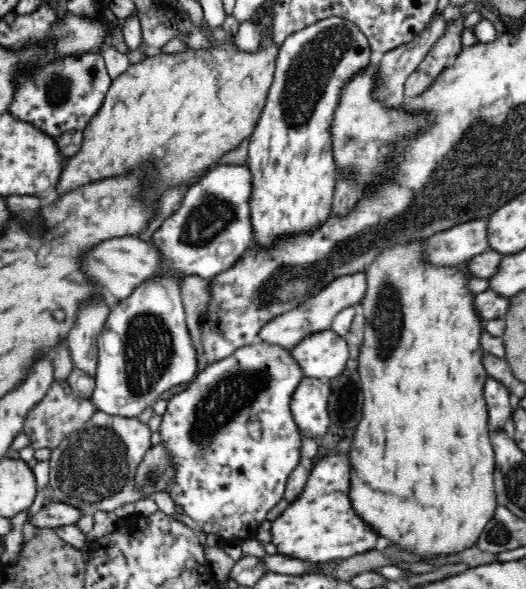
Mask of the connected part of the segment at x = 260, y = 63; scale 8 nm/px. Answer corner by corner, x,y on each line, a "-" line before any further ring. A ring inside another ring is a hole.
260,34
262,36
262,47
257,52
245,52
238,50
233,43
233,38
229,42
220,43
217,40
213,40
213,45
206,49
188,49
179,53
159,53
149,54
148,57
144,56
142,61
134,64
130,64
125,72
121,73
115,80
112,80
108,91
106,92
105,99
101,109
97,112
97,115
90,120
89,125
83,130
84,142
81,148
77,151
77,154
73,158
69,158
69,162
65,162
65,170
61,172
61,180
57,182
57,192
59,194
65,194
73,188
79,188
87,182
93,182
93,180
99,180
99,178
107,178
107,176
117,176
117,174
123,174
123,172
129,172
131,168
137,168
143,160
149,160
149,162
155,162
157,164
157,170
159,170
159,178
161,178
161,184
159,188
147,188
147,200
157,200
167,188
175,188
175,186
181,186
185,184
187,180
195,179
201,176
203,172
209,170
217,162
225,156
226,152
237,148
243,140
250,137
253,134
253,130
257,127
261,112
265,107
268,92
271,84
273,84
273,74
275,70
275,58
277,58
277,52
279,45
271,40
266,34

